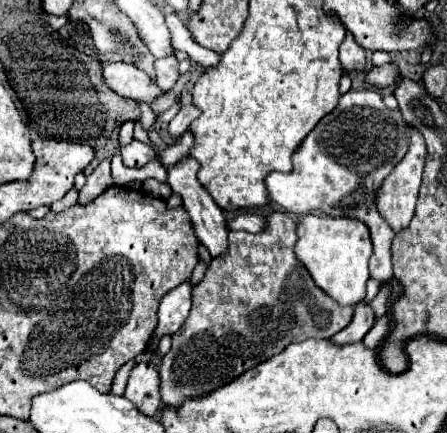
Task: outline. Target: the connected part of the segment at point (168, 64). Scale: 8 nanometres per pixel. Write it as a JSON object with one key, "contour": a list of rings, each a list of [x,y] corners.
{"contour":[[[174,56],[164,58],[164,60],[156,60],[154,62],[154,70],[156,70],[156,84],[168,92],[174,88],[176,80],[178,80],[178,60]]]}

